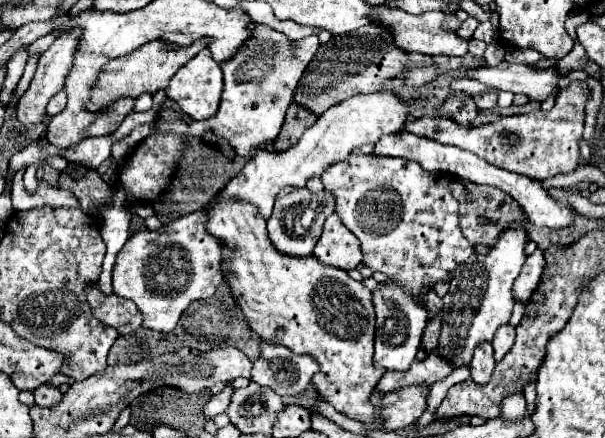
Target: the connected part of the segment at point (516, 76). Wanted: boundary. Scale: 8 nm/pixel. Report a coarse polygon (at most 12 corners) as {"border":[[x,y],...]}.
{"border":[[500,63],[470,79],[530,101],[558,97],[558,73]]}

